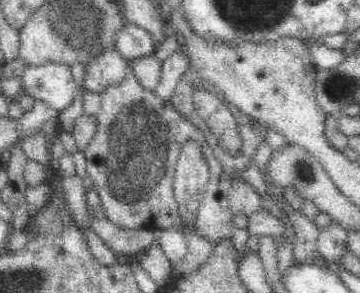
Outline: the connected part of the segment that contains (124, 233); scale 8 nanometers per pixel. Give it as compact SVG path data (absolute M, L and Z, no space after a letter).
M87 190L86 203L90 211L90 223L102 241L116 253L116 255L131 255L144 251L156 243L152 229L143 225L136 228L119 227L103 213L101 202L95 190Z

